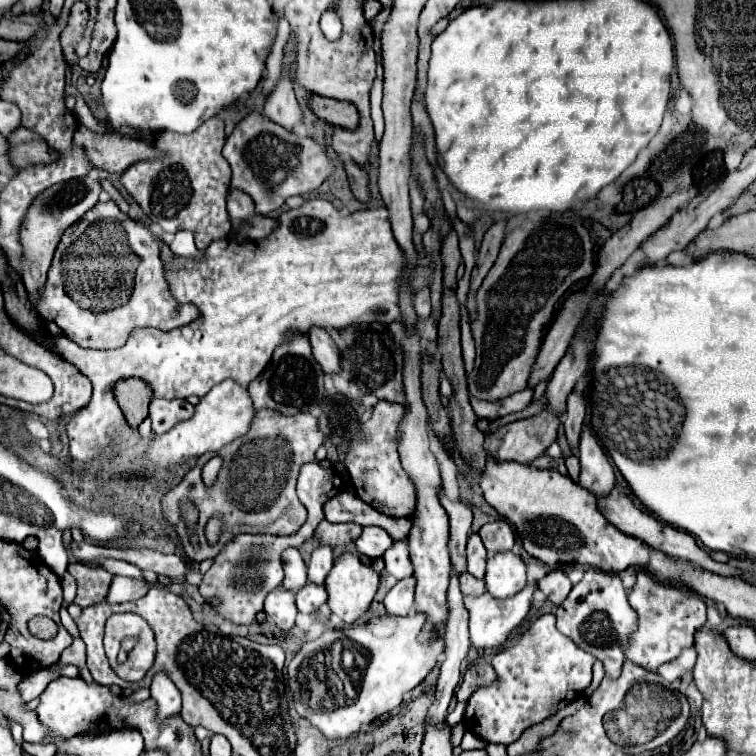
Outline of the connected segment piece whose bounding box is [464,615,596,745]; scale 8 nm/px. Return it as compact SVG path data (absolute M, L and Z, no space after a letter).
M554 615L538 617L514 647L494 655L492 667L498 679L470 695L464 727L488 743L514 743L522 731L564 709L590 685L594 661L594 655L582 651L556 629Z

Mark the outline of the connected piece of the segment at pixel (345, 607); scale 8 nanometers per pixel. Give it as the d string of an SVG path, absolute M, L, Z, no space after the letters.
M354 553L340 555L324 581L324 587L328 591L328 605L332 613L336 613L348 625L352 625L368 609L368 605L372 603L378 591L378 585L380 585L380 575L370 565L364 565L360 557Z

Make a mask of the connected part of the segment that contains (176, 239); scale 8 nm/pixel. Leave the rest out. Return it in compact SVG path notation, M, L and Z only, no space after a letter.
M189 230L177 232L174 237L170 239L168 247L172 249L174 255L180 255L180 257L186 257L186 259L192 259L192 261L200 261L200 259L204 257L204 253L196 249L194 235Z

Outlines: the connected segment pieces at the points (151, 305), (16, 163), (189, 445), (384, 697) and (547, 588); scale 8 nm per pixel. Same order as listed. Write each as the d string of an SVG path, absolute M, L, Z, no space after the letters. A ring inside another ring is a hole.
M114 201L98 203L80 221L64 231L36 309L40 311L40 315L44 315L44 321L54 321L66 337L86 349L116 349L128 341L134 329L154 327L160 331L172 331L200 319L198 307L194 307L192 303L180 305L170 293L170 285L164 279L166 271L160 261L162 245L162 237L156 237L144 223L132 221L126 213L120 211ZM104 227L114 227L116 231L122 231L124 243L128 243L128 251L136 255L136 275L132 275L132 295L128 295L128 303L124 303L124 307L112 307L112 311L88 311L88 307L80 307L80 303L72 299L72 291L68 291L68 271L64 271L64 259L72 255L72 247L76 247L80 239L88 239L88 231L104 231Z
M18 127L8 137L8 157L12 161L12 167L24 169L26 165L32 165L32 163L54 161L54 151L48 149L48 145L42 143L34 131ZM42 145L44 145L44 149L42 149Z
M226 379L220 385L216 385L206 397L200 399L192 419L178 423L172 431L164 435L156 435L146 455L156 463L156 467L174 467L186 457L192 457L192 455L200 457L206 451L220 451L234 439L246 435L246 431L252 427L254 415L256 411L254 411L248 389L232 379Z
M412 611L412 615L406 617L384 615L384 617L374 617L368 623L360 623L344 629L344 635L348 639L356 639L356 643L364 643L364 647L368 647L368 653L372 655L372 659L368 661L368 671L364 671L364 687L360 687L360 695L356 697L356 703L350 703L348 707L336 707L336 711L312 709L302 703L296 707L298 713L306 717L312 725L316 725L324 733L324 737L338 739L356 733L360 725L372 723L376 717L398 707L402 703L404 693L412 691L434 669L438 655L442 655L446 647L442 639L434 639L426 643L418 639L424 623L426 623L426 615Z
M556 569L552 573L548 573L544 579L538 581L538 587L544 591L544 595L554 603L554 605L560 605L570 589L572 589L572 583L568 579L568 575L562 571L562 569Z

